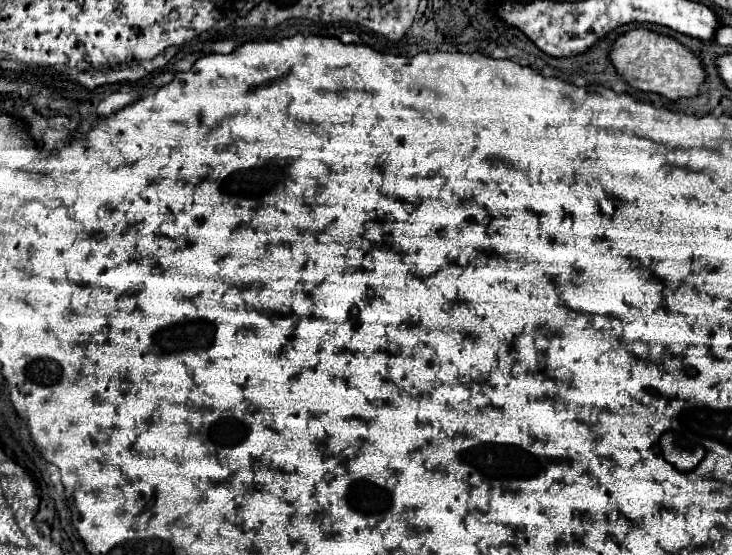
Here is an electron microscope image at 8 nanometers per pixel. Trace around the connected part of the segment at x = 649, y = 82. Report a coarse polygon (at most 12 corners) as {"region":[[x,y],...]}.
{"region":[[645,28],[617,36],[609,60],[629,86],[669,100],[705,80],[689,48]]}

